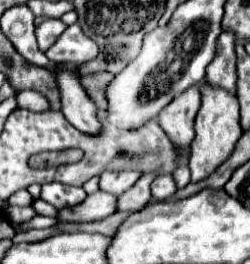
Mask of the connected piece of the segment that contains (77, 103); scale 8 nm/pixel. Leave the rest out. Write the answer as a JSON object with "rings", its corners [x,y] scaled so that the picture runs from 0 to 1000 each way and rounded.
{"rings":[[[236,258],[220,273],[220,311],[244,348],[244,424],[260,447],[324,500],[380,508],[404,492],[396,455],[380,447],[380,402],[372,379],[348,364],[324,303],[292,265]]]}

